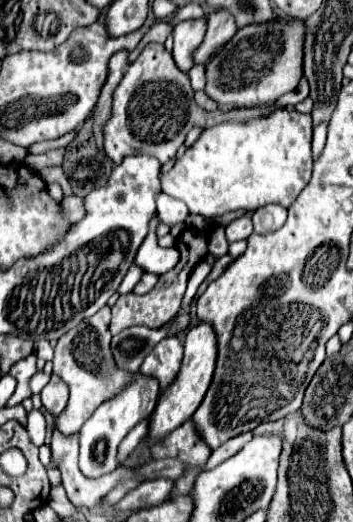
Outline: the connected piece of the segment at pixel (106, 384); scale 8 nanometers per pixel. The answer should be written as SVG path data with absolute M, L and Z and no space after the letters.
M105 305L93 317L81 321L69 333L61 335L59 343L55 345L53 357L53 373L59 375L71 389L69 403L63 413L55 419L55 429L61 435L79 433L83 423L93 415L93 411L103 403L113 399L121 389L125 389L133 381L133 373L117 367L113 353L111 353L111 333L109 333L111 309Z

